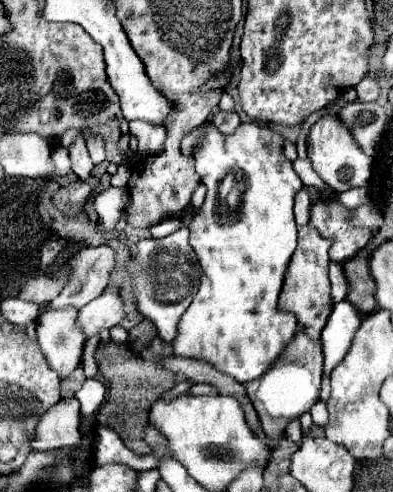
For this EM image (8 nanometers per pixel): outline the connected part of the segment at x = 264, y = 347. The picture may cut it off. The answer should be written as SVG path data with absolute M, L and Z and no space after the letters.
M204 122L200 132L202 136L194 148L194 160L196 172L208 192L202 208L192 216L188 230L190 246L198 256L202 276L198 294L178 322L178 334L172 340L172 348L174 354L206 360L216 370L228 374L240 384L246 384L270 370L270 364L278 360L296 334L298 320L294 314L278 308L278 294L282 290L290 256L296 250L296 222L292 206L296 192L302 190L302 180L292 170L292 162L282 154L284 138L270 128L248 122L240 124L232 134L222 134L212 122Z

